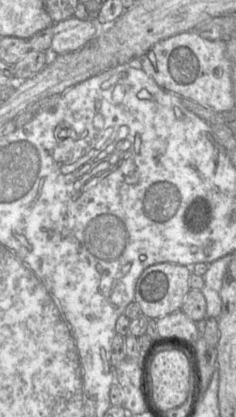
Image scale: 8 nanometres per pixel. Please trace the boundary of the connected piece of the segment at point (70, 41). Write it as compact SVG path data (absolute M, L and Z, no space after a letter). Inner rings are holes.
M72 16L52 24L53 38L50 55L77 51L87 45L100 31L96 21L79 20Z

